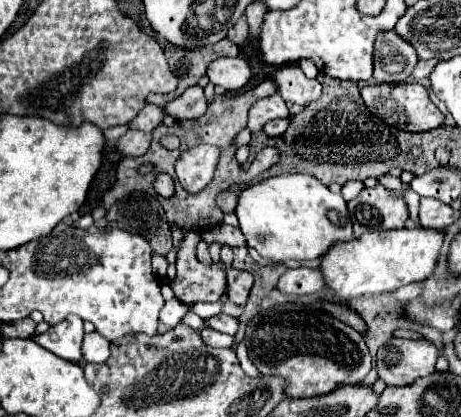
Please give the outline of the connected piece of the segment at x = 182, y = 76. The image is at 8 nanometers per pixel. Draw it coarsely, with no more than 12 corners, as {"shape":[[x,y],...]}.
{"shape":[[228,39],[200,49],[168,45],[174,97],[196,85],[214,59],[240,55]]}

